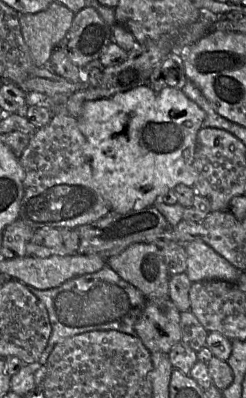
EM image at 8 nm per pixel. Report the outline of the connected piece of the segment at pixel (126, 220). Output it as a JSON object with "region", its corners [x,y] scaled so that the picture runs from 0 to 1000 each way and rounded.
{"region":[[[626,518],[516,538],[447,530],[378,560],[276,575],[309,578],[321,593],[317,641],[386,641],[423,653],[480,641],[541,613],[622,613],[654,626],[687,611],[736,611],[720,598],[715,570],[699,568]]]}

